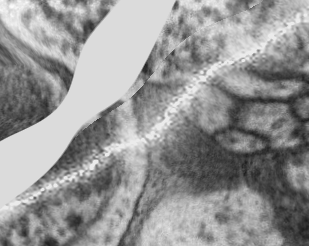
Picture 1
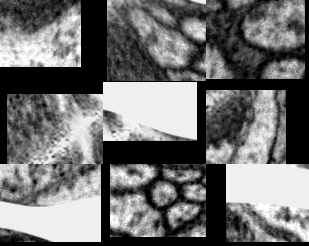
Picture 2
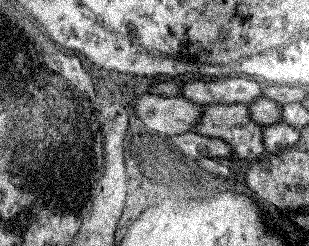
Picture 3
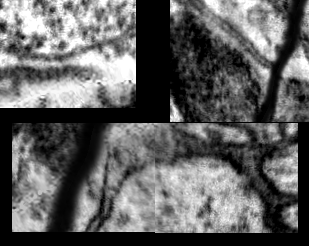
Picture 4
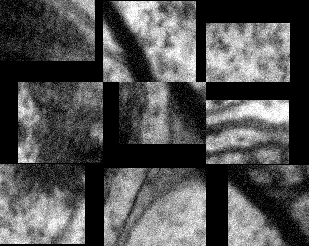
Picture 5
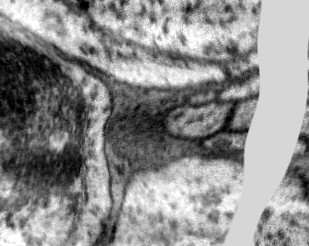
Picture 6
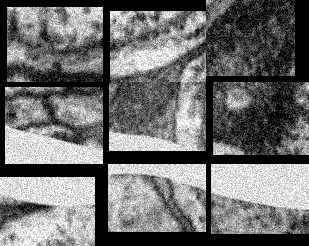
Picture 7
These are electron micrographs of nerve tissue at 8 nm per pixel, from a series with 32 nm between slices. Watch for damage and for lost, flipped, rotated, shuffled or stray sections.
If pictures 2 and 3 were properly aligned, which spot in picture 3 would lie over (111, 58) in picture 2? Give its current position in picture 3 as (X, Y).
(138, 160)

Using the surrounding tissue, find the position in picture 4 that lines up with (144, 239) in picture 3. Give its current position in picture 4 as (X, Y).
(141, 206)

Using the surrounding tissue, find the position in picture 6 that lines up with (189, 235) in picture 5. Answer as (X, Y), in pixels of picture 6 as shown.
(164, 227)

